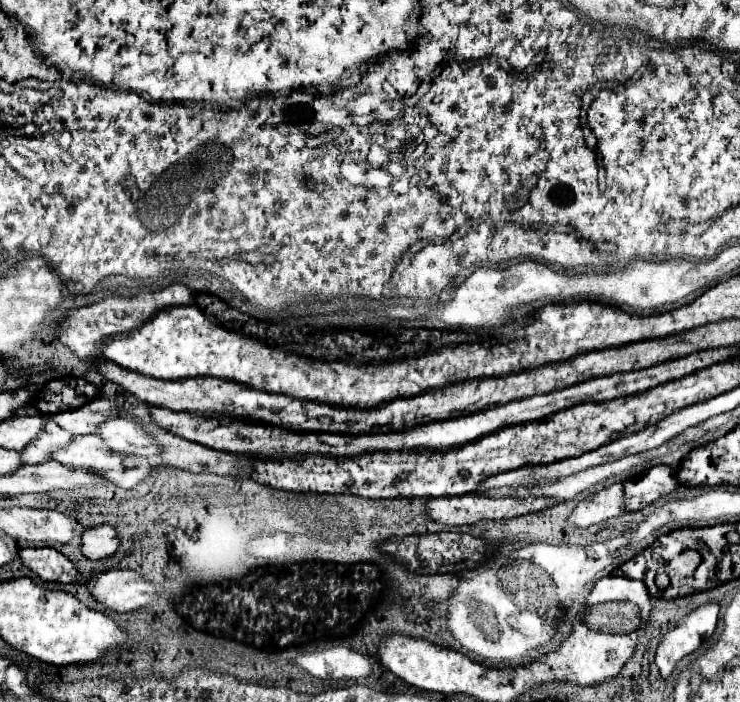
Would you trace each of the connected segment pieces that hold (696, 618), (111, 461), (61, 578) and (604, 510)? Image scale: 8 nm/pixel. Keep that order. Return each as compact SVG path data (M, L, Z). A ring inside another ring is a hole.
M705 603L699 605L695 611L685 615L681 623L677 623L675 629L671 629L661 643L657 645L655 665L661 671L661 677L667 679L675 665L689 653L693 653L705 637L711 637L717 627L719 617L719 605L717 603Z
M77 435L65 449L55 451L51 455L51 459L59 461L61 465L65 465L69 469L83 469L83 471L95 473L123 489L135 487L151 473L151 463L147 463L145 457L133 457L133 455L121 455L121 453L109 451L109 447L105 447L105 443L101 443L101 439L97 439L97 435Z
M51 547L37 549L21 549L19 557L27 569L37 573L43 581L57 583L85 583L85 577L77 573L73 563Z
M613 483L593 495L589 495L587 499L583 499L573 513L569 515L569 523L575 527L591 527L597 525L605 519L617 517L625 513L623 509L623 487L621 483Z

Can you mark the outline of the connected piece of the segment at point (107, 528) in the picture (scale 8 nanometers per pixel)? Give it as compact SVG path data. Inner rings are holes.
M95 525L81 533L81 553L87 559L111 557L119 547L119 539L111 525Z

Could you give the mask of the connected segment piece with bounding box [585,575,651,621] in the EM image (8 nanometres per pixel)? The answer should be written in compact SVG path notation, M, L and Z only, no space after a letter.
M609 575L605 579L599 579L595 587L591 589L585 605L597 605L605 601L631 601L639 607L641 619L645 621L651 611L651 595L645 591L643 581L633 581L627 577Z

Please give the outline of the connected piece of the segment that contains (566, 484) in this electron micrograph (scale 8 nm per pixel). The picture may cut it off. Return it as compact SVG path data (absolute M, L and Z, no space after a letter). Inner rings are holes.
M631 455L619 461L609 461L597 467L589 467L577 475L553 481L553 483L543 483L543 485L533 485L533 487L503 487L503 489L493 489L487 491L485 497L517 497L517 499L527 499L527 497L553 497L557 501L569 501L575 495L583 493L585 489L613 477L613 475L621 475L623 471L627 471L633 465L639 465L647 461L647 457L643 455Z

